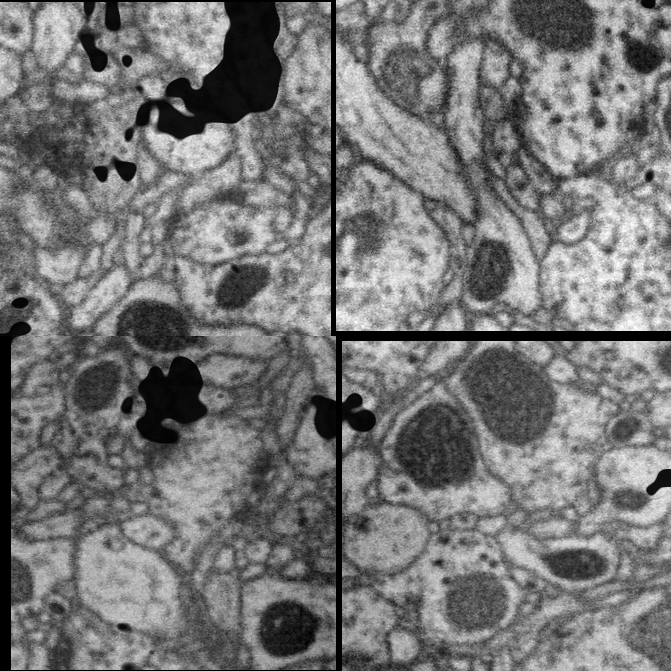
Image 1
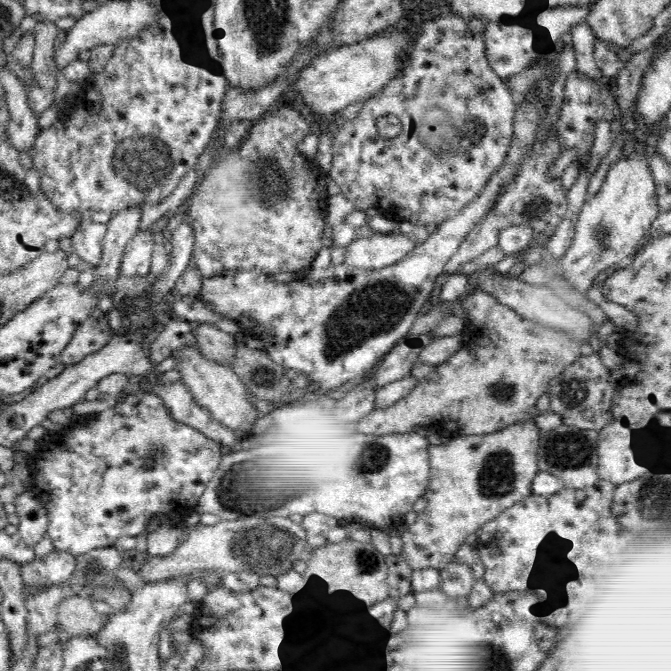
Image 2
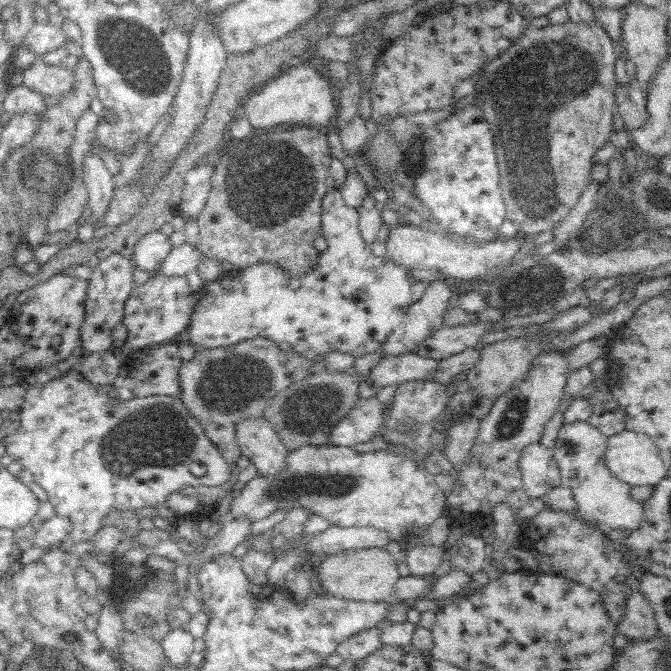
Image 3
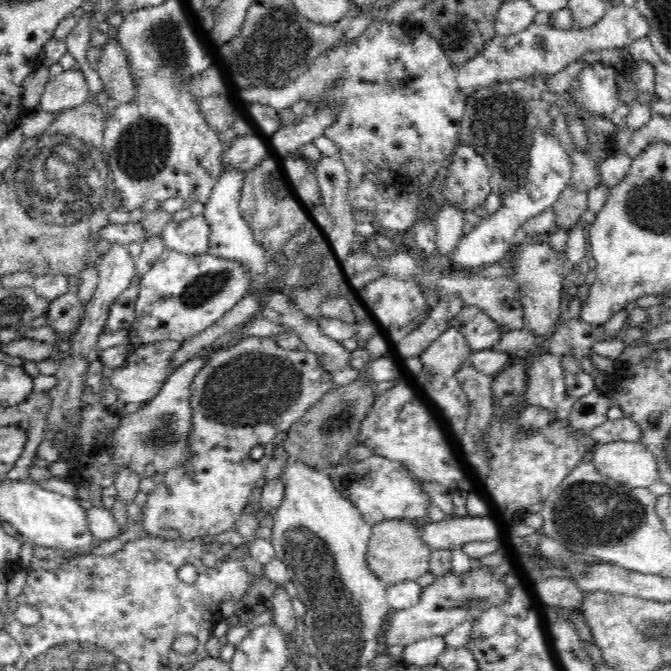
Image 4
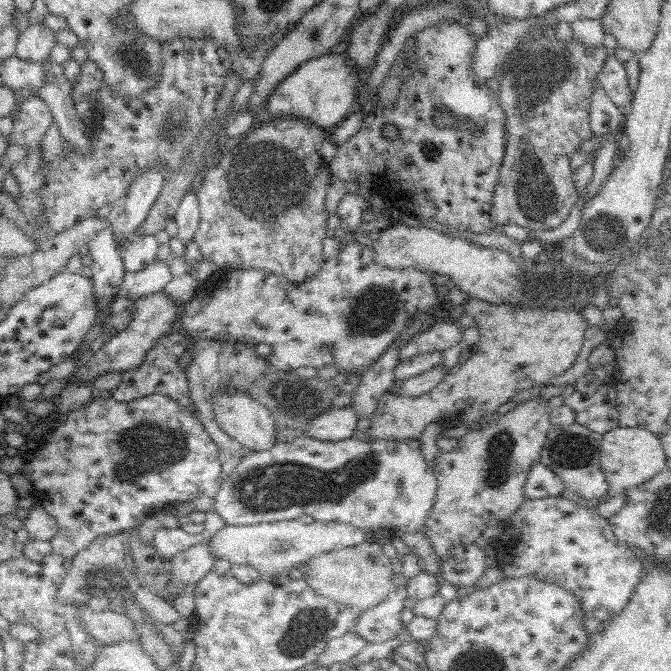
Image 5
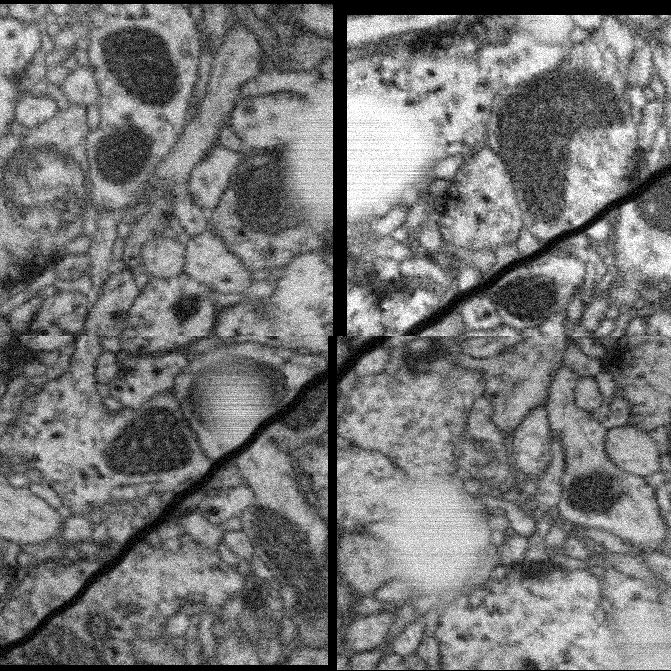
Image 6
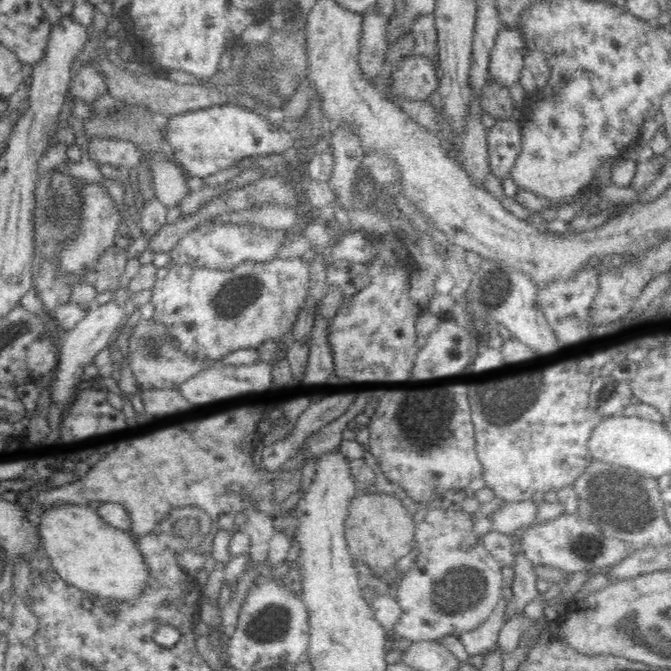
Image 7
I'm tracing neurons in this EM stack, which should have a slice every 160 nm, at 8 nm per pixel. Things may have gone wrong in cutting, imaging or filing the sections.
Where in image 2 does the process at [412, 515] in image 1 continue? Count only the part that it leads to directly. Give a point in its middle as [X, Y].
[347, 577]

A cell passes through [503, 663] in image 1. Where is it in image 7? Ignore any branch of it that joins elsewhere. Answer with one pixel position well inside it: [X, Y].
[524, 589]

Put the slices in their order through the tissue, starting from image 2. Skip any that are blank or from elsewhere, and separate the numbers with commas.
2, 5, 3, 6, 4, 7, 1

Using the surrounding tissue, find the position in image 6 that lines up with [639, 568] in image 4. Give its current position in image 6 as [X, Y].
[648, 552]

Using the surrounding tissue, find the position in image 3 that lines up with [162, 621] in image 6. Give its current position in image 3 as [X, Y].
[178, 637]

